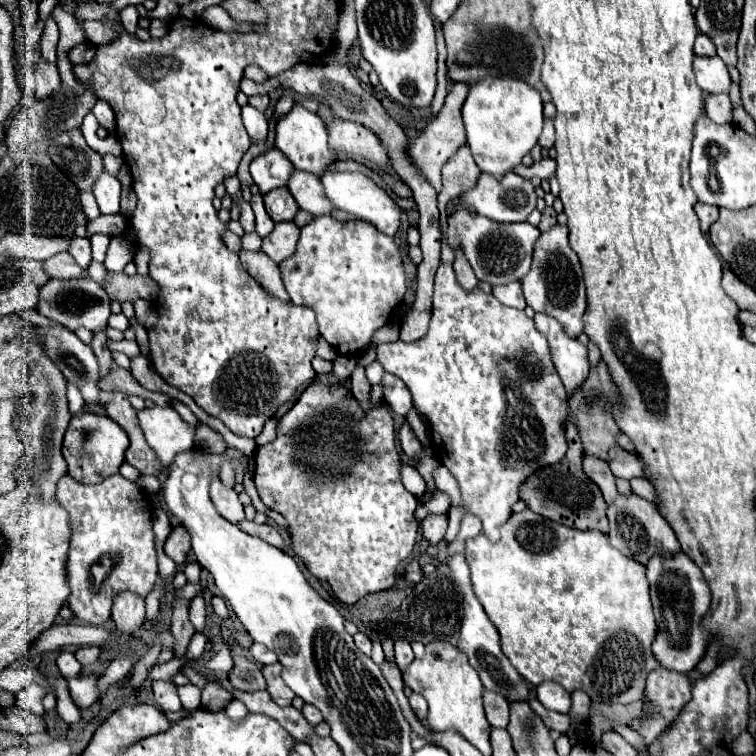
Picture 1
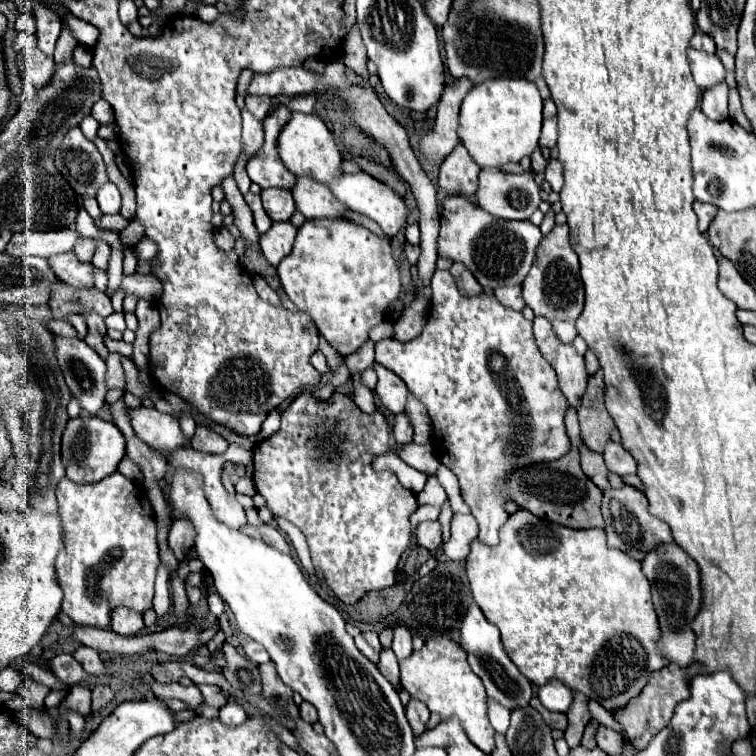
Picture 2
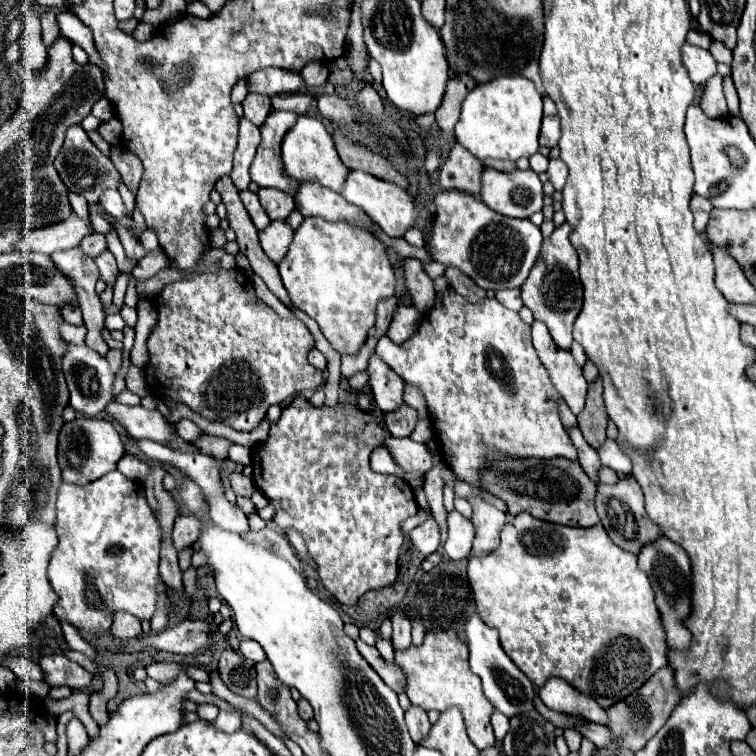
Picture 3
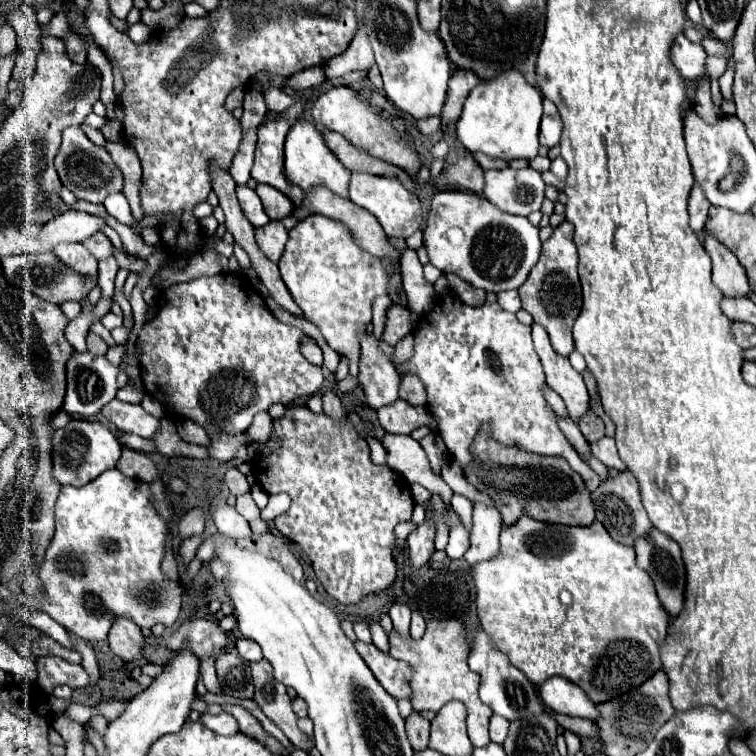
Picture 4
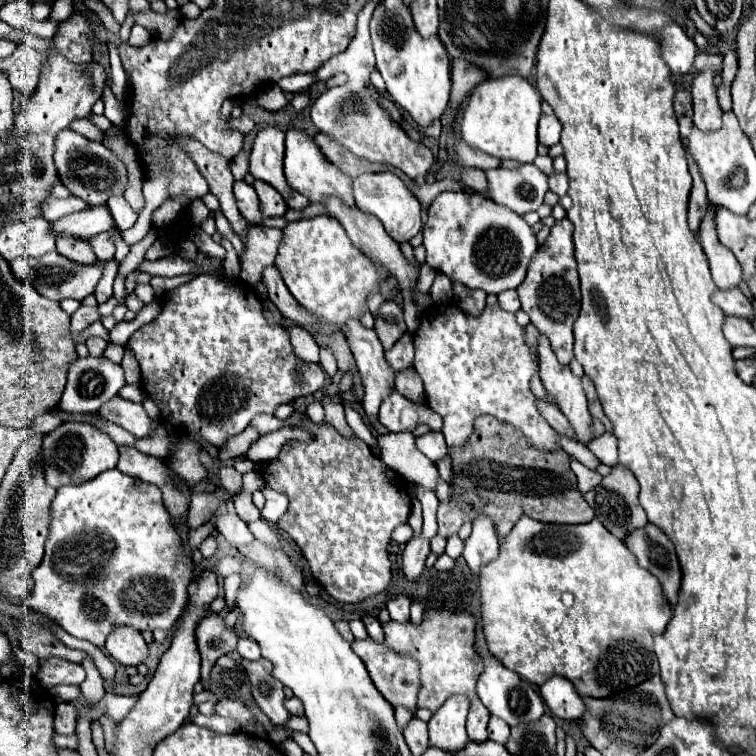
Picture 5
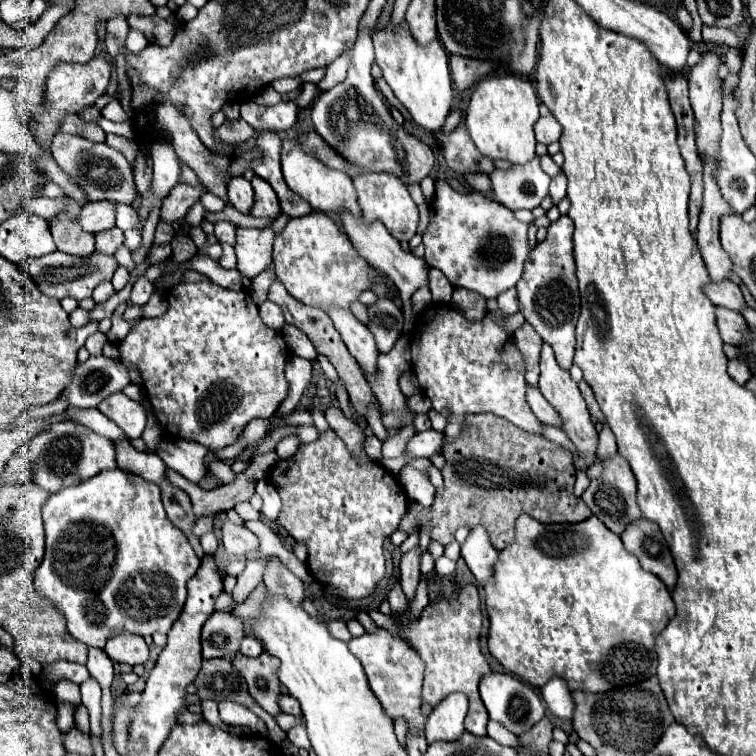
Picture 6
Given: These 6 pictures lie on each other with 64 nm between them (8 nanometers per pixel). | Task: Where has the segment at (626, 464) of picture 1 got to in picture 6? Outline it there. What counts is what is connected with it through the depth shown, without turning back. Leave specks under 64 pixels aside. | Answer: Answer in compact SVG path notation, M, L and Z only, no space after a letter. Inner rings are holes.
M608 426L602 428L600 432L600 438L598 438L598 450L596 450L596 456L600 460L606 460L610 458L612 454L616 454L616 438L612 434L612 430Z

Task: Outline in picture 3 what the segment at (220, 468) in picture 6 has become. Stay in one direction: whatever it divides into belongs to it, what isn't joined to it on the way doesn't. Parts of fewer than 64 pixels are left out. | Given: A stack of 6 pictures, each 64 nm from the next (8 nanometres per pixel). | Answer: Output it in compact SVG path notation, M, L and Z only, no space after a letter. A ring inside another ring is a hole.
M234 472L230 478L232 478L232 490L236 492L236 496L252 496L254 494L256 488L254 488L252 478L238 474L238 472Z

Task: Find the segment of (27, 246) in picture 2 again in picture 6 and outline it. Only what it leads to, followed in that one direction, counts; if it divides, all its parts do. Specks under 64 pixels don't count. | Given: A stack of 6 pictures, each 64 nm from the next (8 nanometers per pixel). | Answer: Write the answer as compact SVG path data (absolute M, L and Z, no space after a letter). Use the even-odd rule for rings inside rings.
M108 200L94 202L94 204L88 202L76 220L80 228L90 234L110 230L114 226L114 202L108 202Z

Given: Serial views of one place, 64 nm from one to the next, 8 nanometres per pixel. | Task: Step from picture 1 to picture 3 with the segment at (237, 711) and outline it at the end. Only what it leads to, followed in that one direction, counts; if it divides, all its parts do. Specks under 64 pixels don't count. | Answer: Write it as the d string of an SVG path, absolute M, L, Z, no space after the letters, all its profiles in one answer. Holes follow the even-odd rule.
M220 710L218 718L212 722L216 728L220 728L222 732L234 732L242 726L242 714L232 710L232 712L226 712L226 710Z

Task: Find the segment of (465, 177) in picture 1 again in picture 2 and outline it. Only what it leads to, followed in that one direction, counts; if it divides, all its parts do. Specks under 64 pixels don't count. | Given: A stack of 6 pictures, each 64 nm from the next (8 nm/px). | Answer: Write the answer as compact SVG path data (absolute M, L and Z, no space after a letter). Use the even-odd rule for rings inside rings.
M458 144L456 150L440 164L438 174L440 198L454 194L472 196L478 188L478 172L480 168L476 166L468 150L462 144Z

